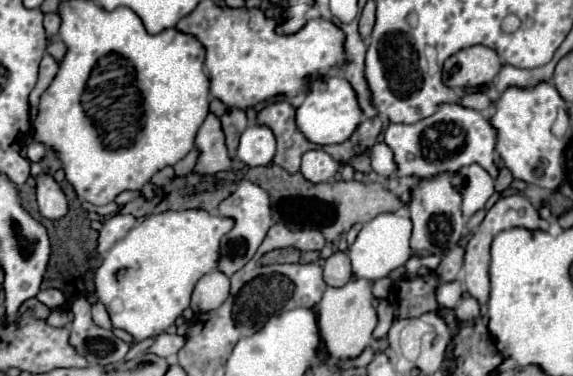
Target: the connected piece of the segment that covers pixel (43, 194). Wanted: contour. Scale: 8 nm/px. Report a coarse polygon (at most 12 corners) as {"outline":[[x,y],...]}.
{"outline":[[52,175],[36,183],[38,209],[58,221],[68,201]]}

